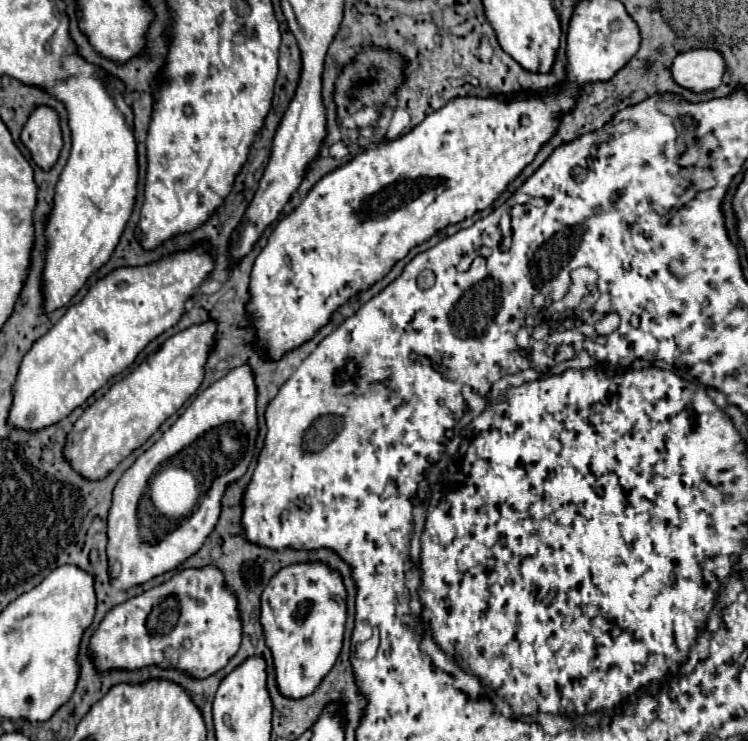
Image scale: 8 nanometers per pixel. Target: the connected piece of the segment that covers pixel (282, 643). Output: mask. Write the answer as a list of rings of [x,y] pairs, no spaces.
[[[293,564],[285,570],[279,570],[267,584],[267,588],[261,594],[261,626],[265,634],[265,644],[273,654],[273,668],[275,668],[275,682],[279,692],[285,698],[299,700],[319,686],[319,682],[325,678],[325,674],[333,668],[341,646],[343,646],[343,634],[345,634],[345,586],[341,582],[341,576],[337,572],[331,572],[325,564]]]

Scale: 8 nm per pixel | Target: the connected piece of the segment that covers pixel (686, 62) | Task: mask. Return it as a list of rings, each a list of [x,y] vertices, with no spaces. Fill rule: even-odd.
[[[691,48],[673,60],[673,78],[683,88],[695,92],[715,90],[725,74],[725,60],[717,50],[711,48]]]

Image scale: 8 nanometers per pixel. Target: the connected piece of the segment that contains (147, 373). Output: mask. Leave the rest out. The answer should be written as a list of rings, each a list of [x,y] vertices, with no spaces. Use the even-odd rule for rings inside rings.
[[[213,322],[191,326],[167,338],[155,354],[149,354],[133,372],[113,384],[107,394],[83,412],[67,434],[63,458],[69,460],[71,468],[85,480],[101,480],[135,448],[143,446],[199,388],[205,374],[203,364],[209,356],[209,346],[213,346]]]

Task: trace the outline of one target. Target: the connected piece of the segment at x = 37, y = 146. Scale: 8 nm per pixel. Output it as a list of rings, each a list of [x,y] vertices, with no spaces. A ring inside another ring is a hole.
[[[39,106],[25,124],[21,132],[21,142],[31,152],[33,162],[43,172],[49,172],[51,166],[57,162],[63,146],[57,112],[47,106]]]

